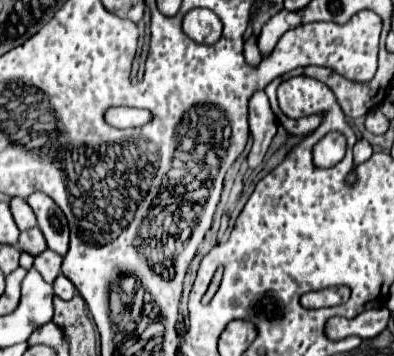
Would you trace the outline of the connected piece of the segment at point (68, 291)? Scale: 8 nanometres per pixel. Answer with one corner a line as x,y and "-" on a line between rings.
62,274
58,276
58,280
56,280
52,286
54,286
54,294
56,294
56,296
60,296
62,300
70,300
70,298
74,296
74,290
76,290
76,288
74,288
74,284
72,284
72,282
68,282
68,280
66,280
66,276
62,276

